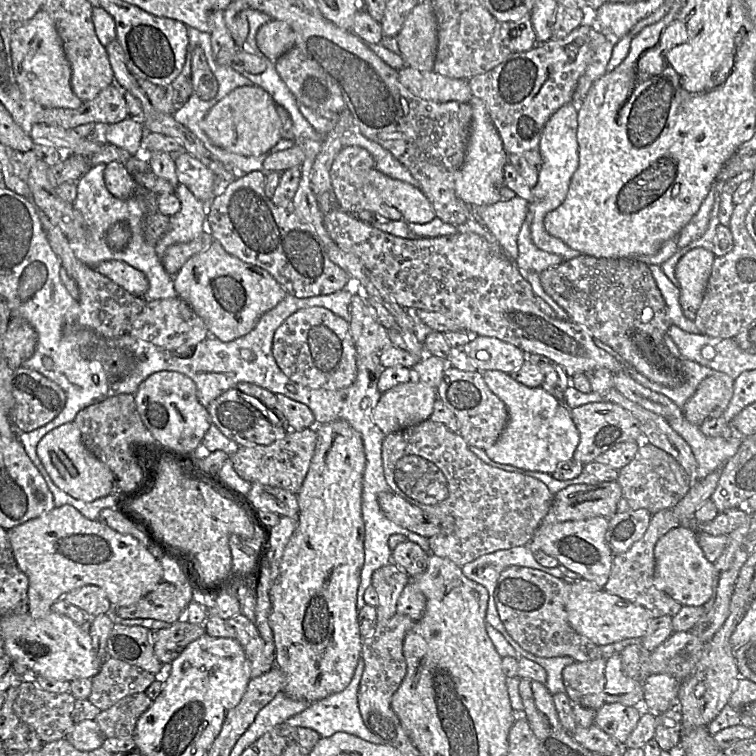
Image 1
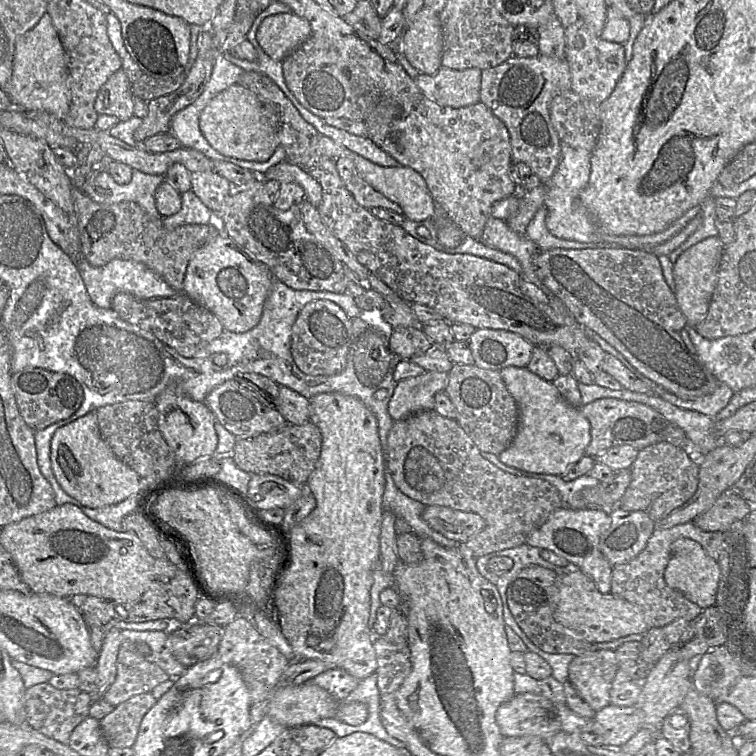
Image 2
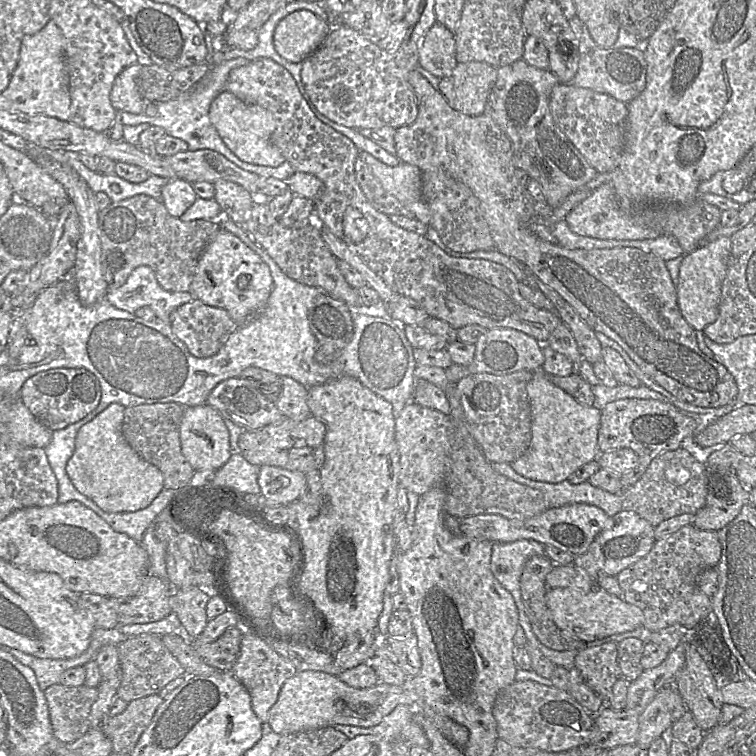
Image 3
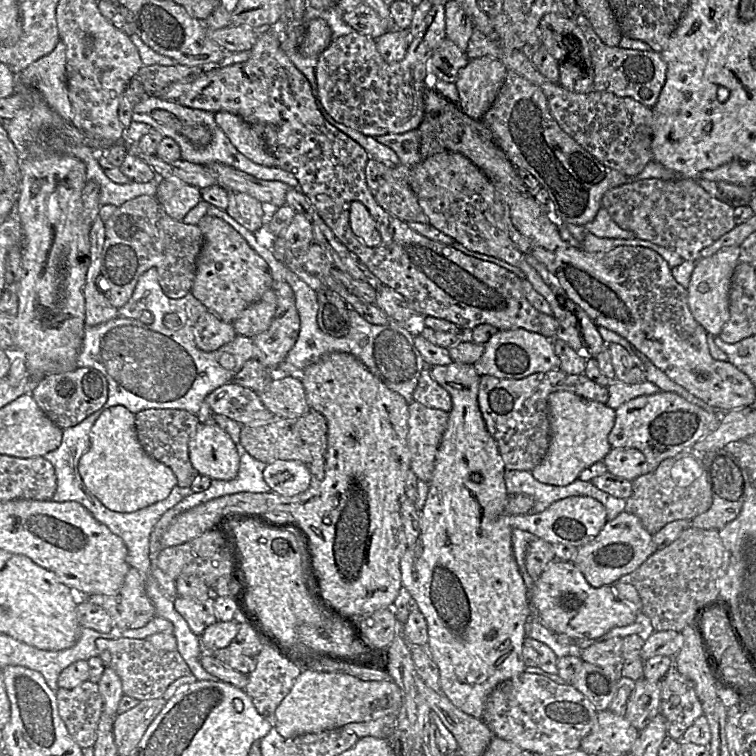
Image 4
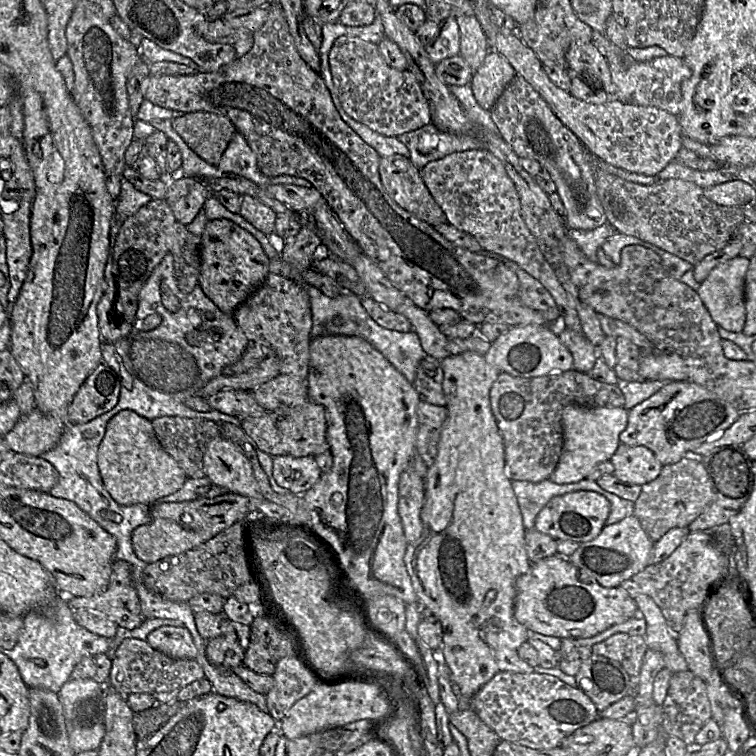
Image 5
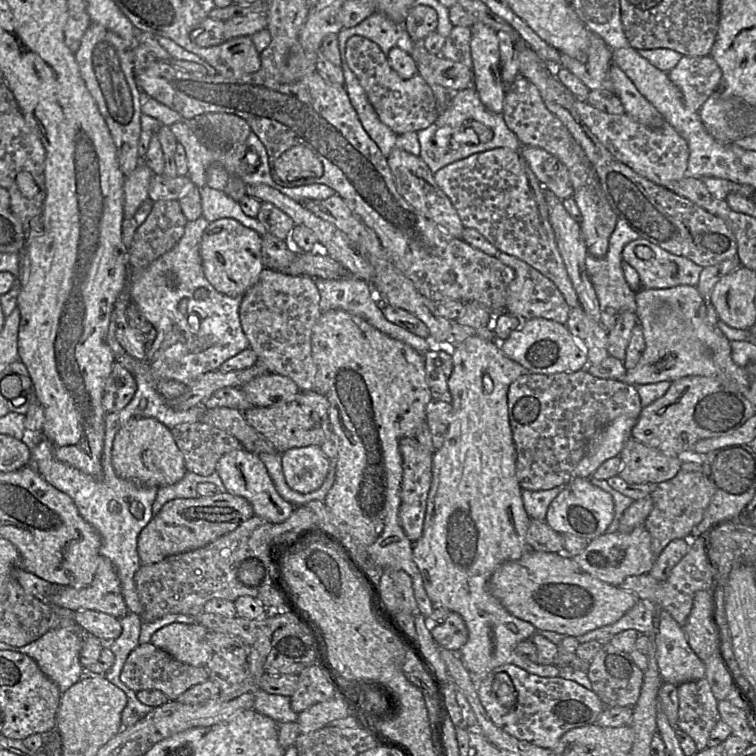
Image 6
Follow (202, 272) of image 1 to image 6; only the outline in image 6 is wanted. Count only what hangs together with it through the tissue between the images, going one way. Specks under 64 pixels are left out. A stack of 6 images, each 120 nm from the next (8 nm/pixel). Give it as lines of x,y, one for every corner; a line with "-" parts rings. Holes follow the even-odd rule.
218,219
206,227
200,242
203,272
213,288
227,296
244,296
265,269
262,259
262,237
234,219

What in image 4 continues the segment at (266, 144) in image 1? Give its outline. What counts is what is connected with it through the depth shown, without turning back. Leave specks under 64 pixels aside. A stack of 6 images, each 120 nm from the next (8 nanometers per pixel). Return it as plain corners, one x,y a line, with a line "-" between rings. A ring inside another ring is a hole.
216,112
214,113
214,119
217,126
225,133
236,149
248,159
267,167
278,166
277,159
268,150
264,140
265,127
272,126
272,130
278,132
278,126
267,123
250,124
229,112

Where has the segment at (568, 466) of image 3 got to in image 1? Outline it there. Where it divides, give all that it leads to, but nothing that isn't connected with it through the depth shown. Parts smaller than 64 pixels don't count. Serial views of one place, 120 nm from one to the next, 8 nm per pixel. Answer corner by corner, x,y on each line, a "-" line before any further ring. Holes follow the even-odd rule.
487,370
482,372
489,389
498,396
508,410
508,421
498,440
485,453
494,462
515,466
520,469
552,474
559,463
573,459
574,452
579,444
580,435
571,417
571,409
563,402
558,401
541,387
527,387
511,377
510,374

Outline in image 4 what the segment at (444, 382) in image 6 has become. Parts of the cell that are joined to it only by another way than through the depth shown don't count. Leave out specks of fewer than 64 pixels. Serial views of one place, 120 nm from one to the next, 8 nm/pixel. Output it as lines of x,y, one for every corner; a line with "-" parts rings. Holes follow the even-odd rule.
425,365
422,369
412,398
429,408
440,409
449,412
452,401
449,393
441,387
431,376
431,366

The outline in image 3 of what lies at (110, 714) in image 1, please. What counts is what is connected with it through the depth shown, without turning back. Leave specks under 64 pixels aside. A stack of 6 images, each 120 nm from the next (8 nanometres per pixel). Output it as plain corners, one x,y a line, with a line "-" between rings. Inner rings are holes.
159,695
132,700
122,713
108,719
105,734
111,741
113,752
132,752
162,701

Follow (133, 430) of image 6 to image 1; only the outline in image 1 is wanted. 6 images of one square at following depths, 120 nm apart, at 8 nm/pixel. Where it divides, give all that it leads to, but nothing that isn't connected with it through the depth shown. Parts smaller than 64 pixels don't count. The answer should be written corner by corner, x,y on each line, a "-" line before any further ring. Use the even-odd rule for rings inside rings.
74,422
62,424
48,432
39,441
36,452
53,483
75,499
92,502
115,490
112,471
85,447

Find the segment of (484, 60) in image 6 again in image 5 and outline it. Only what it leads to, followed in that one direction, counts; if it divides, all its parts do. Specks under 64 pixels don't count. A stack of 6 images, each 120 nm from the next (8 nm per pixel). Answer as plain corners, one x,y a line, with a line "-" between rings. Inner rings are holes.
459,16
456,22
460,32
460,55
475,72
490,51
489,41
475,16

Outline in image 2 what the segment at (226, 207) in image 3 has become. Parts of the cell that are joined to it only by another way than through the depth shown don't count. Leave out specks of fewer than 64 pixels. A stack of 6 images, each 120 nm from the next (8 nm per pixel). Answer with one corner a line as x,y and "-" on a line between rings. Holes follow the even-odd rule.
193,172
191,191
213,212
220,211
230,196
231,186
226,178
214,172

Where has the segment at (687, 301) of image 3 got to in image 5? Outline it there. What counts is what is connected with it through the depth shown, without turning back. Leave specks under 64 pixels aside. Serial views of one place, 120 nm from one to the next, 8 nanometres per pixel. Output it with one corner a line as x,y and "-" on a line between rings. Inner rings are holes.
737,256
716,266
697,290
716,325
730,332
741,332
745,325
745,277
749,263
749,259

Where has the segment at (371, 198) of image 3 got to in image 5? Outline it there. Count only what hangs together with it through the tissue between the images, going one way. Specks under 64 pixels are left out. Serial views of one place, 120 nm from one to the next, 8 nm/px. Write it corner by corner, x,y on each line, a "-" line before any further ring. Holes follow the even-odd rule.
402,155
380,158
379,174
383,187
403,209
431,226
447,224
444,211
425,185
420,169

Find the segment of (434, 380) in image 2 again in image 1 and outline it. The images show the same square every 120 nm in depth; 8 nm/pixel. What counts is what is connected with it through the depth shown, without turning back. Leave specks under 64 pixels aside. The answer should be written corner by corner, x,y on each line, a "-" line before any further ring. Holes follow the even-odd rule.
412,378
382,393
373,409
373,421
387,436
428,420
437,400
437,388

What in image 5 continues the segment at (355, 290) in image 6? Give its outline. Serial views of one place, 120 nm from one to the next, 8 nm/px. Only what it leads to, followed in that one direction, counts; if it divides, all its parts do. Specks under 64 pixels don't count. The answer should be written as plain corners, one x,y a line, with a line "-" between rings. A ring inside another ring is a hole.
306,286
312,312
311,338
325,335
358,336
369,342
410,382
414,383
417,368
426,353
418,335
413,332
389,330
377,324
362,306
361,297
343,291
336,297
328,297
317,287

